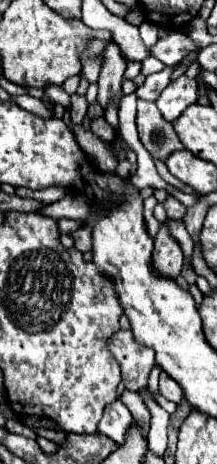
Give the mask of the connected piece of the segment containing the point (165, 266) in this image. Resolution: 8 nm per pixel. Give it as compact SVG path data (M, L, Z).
M161 223L159 227L153 253L153 265L157 265L157 273L165 273L167 277L175 279L183 267L183 251L177 239L169 233L167 223Z

